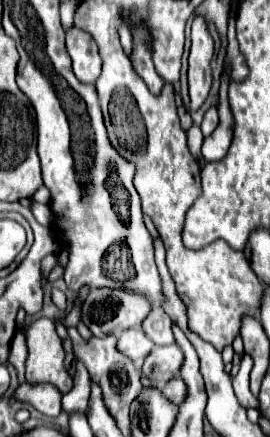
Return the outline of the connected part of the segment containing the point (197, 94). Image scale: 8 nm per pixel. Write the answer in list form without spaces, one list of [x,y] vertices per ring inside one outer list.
[[[196,16],[192,22],[192,46],[190,46],[190,58],[188,58],[190,110],[198,110],[210,92],[212,54],[214,54],[214,42],[208,34],[208,24],[204,18]]]

